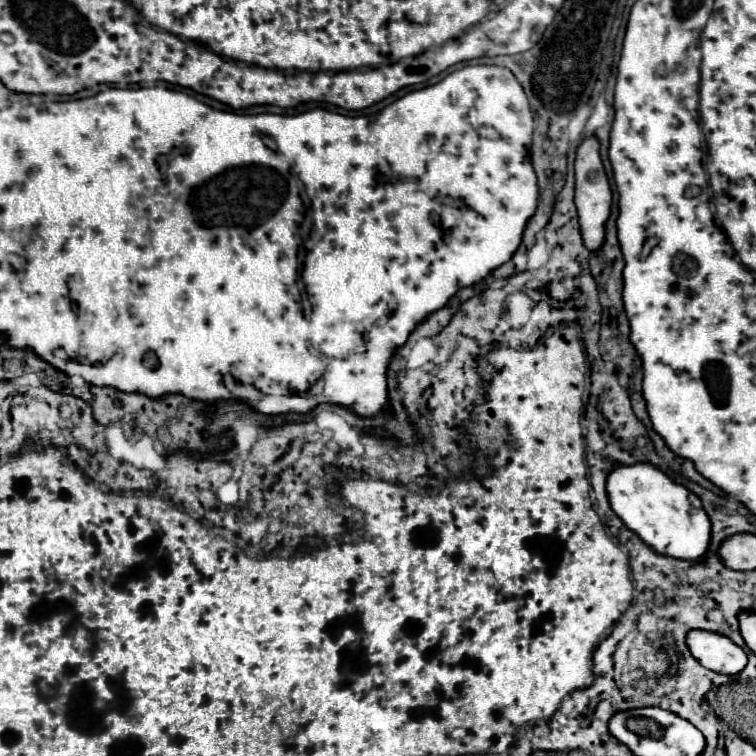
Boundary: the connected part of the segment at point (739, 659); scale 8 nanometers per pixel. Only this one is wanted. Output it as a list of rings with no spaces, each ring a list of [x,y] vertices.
[[[692,629],[688,631],[690,653],[706,667],[718,673],[736,675],[746,667],[746,653],[726,635],[716,635],[712,631]]]

